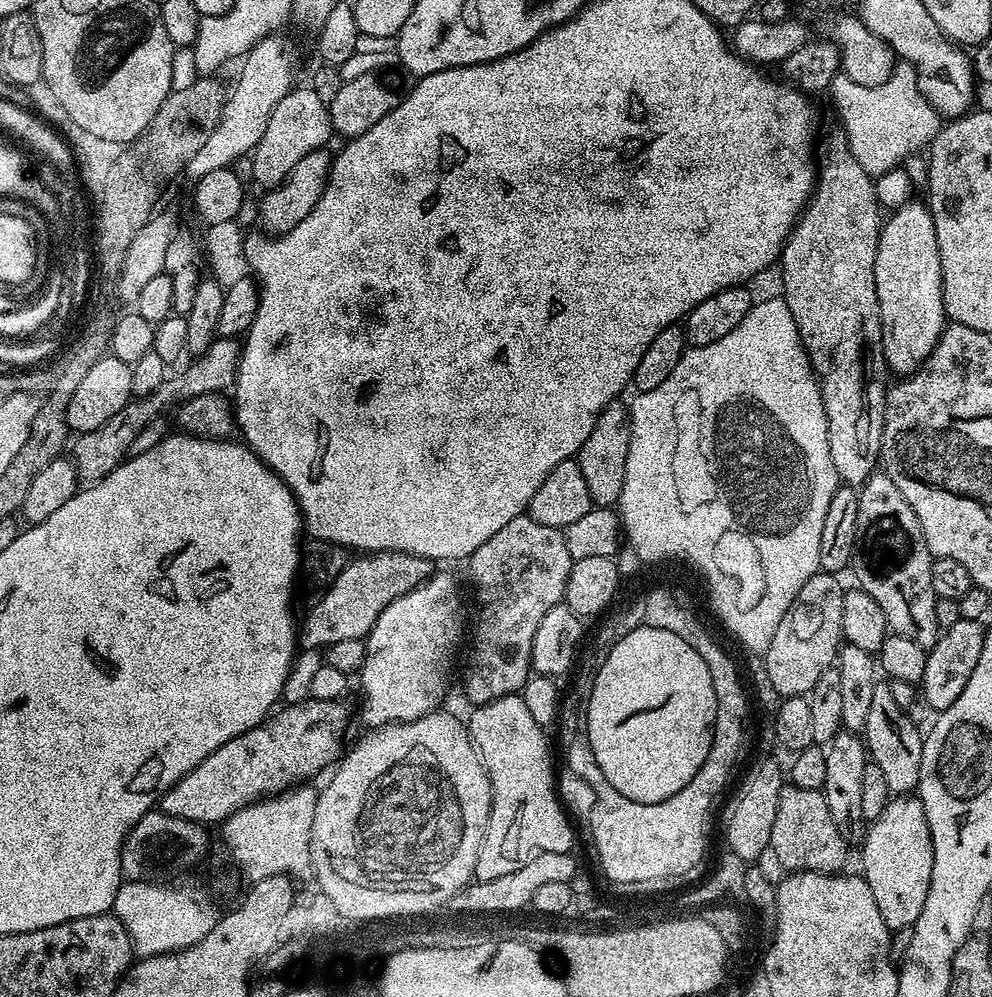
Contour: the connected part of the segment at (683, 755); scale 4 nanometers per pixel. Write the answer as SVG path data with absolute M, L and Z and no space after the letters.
M639 626L633 632L626 634L616 645L607 649L605 656L608 657L601 662L596 677L592 676L590 680L590 722L592 724L590 731L592 731L592 744L596 744L596 756L600 756L602 774L606 778L606 782L612 780L612 786L618 790L618 794L622 794L634 802L643 804L662 802L666 798L678 794L678 790L682 790L682 786L686 786L686 782L690 782L690 778L694 778L694 774L698 774L698 770L702 770L702 762L706 762L706 754L710 754L712 724L716 720L718 698L714 694L714 685L710 682L709 668L706 667L705 662L702 662L701 655L677 635L670 634L669 630L652 629L645 626Z

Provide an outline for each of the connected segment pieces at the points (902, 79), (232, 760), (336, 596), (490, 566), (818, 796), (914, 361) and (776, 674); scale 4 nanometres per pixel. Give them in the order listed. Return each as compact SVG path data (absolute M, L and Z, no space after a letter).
M907 62L897 63L896 69L890 78L886 78L886 82L882 82L882 86L858 86L858 82L853 80L837 78L832 82L830 95L840 111L840 120L844 123L842 131L850 154L858 158L858 166L862 166L862 170L866 170L866 174L873 178L901 167L905 163L903 160L910 159L915 152L923 153L942 127L940 113L930 106L930 102L926 102L916 81L916 72Z
M309 698L281 707L267 722L202 758L194 770L166 790L159 811L192 824L220 826L248 804L311 781L311 776L323 768L331 769L341 759L340 743L348 728L348 708L344 703L343 699L322 702Z
M374 552L360 554L355 558L357 560L349 559L341 572L323 589L325 592L321 594L320 601L309 610L308 617L299 625L298 640L304 648L324 650L329 644L342 642L342 638L364 640L374 626L378 614L382 614L382 610L386 610L386 606L390 606L390 602L394 602L394 598L402 598L402 594L417 588L434 571L433 565L426 558L401 552Z
M527 514L514 518L510 522L506 522L506 526L502 526L502 530L498 530L498 534L494 534L487 542L482 542L482 546L478 546L478 550L474 550L474 554L468 557L466 567L468 567L468 576L472 579L472 588L476 591L476 625L471 625L470 636L472 632L472 645L468 648L468 657L464 660L464 696L469 700L469 705L485 704L491 700L497 700L503 696L515 696L524 687L524 683L528 681L532 672L532 642L534 633L538 630L542 617L551 610L556 604L561 603L564 598L564 590L566 582L570 576L574 561L570 558L570 550L566 550L566 538L563 531L554 526L542 526L542 522L534 522Z
M791 782L785 783L778 798L778 814L774 814L774 830L770 830L770 842L778 862L789 873L831 872L839 873L848 860L848 848L844 836L838 834L834 818L826 806L823 791L802 790Z
M909 202L895 209L892 216L883 221L878 242L878 254L874 258L874 282L880 307L880 325L882 326L882 346L888 363L889 373L907 378L920 368L920 363L934 350L946 327L944 314L944 291L942 290L942 262L938 250L938 238L934 230L932 213L927 203Z
M823 570L815 572L798 590L798 598L786 610L770 646L762 653L764 672L768 675L768 684L777 692L777 697L807 696L814 682L818 682L822 670L833 667L842 643L842 602L845 585L840 585L835 575Z

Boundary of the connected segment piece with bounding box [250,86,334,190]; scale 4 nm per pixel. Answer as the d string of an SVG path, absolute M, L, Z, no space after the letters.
M293 87L284 95L282 102L274 106L274 114L270 114L270 122L266 122L266 134L262 134L256 151L251 153L253 178L261 184L261 189L277 188L301 158L306 158L310 150L325 147L329 143L327 140L333 139L333 136L328 105L318 98L315 88Z

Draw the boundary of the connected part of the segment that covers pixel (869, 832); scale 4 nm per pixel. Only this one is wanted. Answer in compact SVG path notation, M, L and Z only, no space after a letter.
M893 795L878 818L867 825L863 844L862 875L874 894L874 902L878 902L878 914L882 914L882 922L886 922L890 930L912 926L918 914L922 914L934 870L930 826L926 822L926 810L919 795Z

